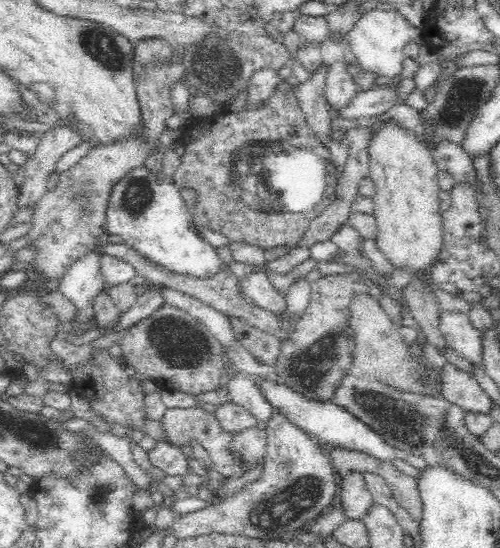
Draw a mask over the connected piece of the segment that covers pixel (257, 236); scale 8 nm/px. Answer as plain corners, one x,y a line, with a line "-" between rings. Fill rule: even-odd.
276,89
268,104
260,110
247,112
243,110
237,113
225,115
213,115
208,117
194,118
185,124
181,132
182,145
186,152
181,156
181,163
172,175
172,182
180,188
192,189
197,193
196,204
192,209
193,223
197,228
209,228
214,232
220,232
228,238
228,242
246,242
252,246
258,246
262,250
270,250
276,246
295,245
302,234
308,228
310,221
314,220
335,199
336,182
335,168
330,161
329,149
324,149
320,142
314,138
312,129
305,121
305,114
299,107
299,102
293,91
280,91
-
254,140
286,140
292,146
304,146
310,148
320,158
326,158
328,162
328,176
326,176
326,192
320,204
314,210
298,214
262,214
252,208
248,208
234,188
230,186
232,176
232,152

